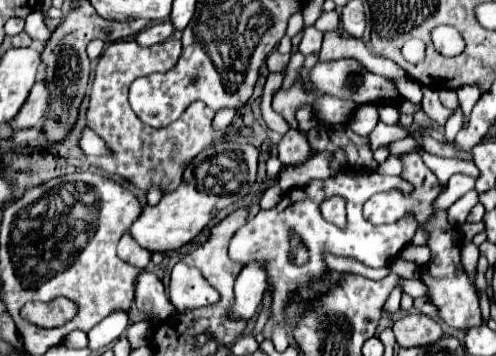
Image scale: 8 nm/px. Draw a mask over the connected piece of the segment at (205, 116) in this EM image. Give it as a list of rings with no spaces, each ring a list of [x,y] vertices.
[[[120,39],[106,47],[96,67],[96,77],[94,77],[94,85],[90,93],[88,127],[108,143],[108,147],[114,151],[114,157],[106,161],[102,161],[102,157],[88,157],[88,161],[100,169],[104,167],[108,173],[122,175],[124,179],[132,181],[136,187],[144,191],[148,191],[150,187],[162,187],[164,193],[176,189],[180,183],[174,183],[174,179],[182,177],[184,167],[206,145],[210,145],[212,141],[222,141],[224,137],[230,137],[226,131],[212,129],[214,111],[208,109],[202,101],[194,101],[192,105],[188,105],[188,109],[180,115],[178,121],[162,129],[144,125],[136,117],[136,113],[130,109],[128,85],[142,75],[150,75],[156,71],[164,73],[166,67],[176,65],[181,53],[181,41],[176,41],[176,39],[168,39],[148,49],[140,47],[132,39]]]

